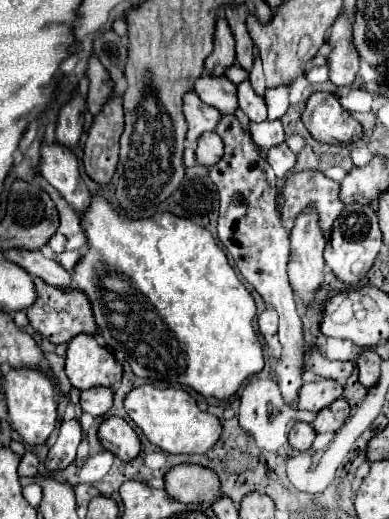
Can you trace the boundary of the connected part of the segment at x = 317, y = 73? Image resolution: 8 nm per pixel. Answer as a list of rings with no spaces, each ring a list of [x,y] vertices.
[[[308,66],[308,74],[304,74],[304,78],[306,78],[308,82],[312,82],[312,84],[316,84],[316,82],[326,82],[326,80],[328,80],[328,78],[326,78],[326,66],[320,66],[320,68]]]

